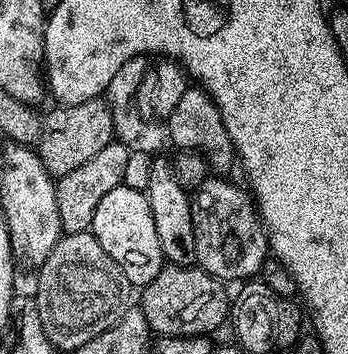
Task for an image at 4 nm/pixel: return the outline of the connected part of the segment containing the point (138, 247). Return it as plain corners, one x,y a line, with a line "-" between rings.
124,183
110,190
110,194
105,194
102,202
98,202
98,210
94,210
90,231
102,242
102,250
128,273
133,285
150,283
165,267
166,261
158,246
158,230
154,230
154,214
150,214
150,202
145,193
128,188

